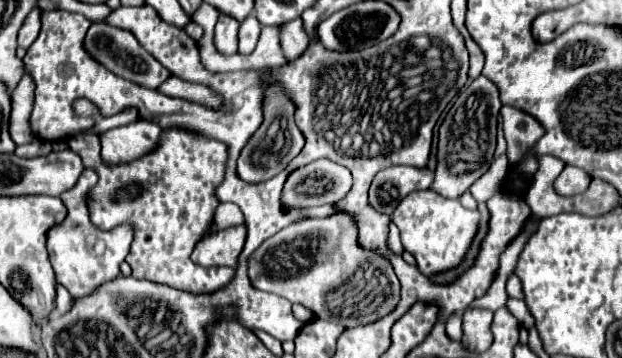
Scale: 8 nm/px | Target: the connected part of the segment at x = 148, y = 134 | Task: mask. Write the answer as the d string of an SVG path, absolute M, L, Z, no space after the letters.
M136 121L100 135L102 161L106 165L126 165L152 153L160 143L162 129L152 121Z

